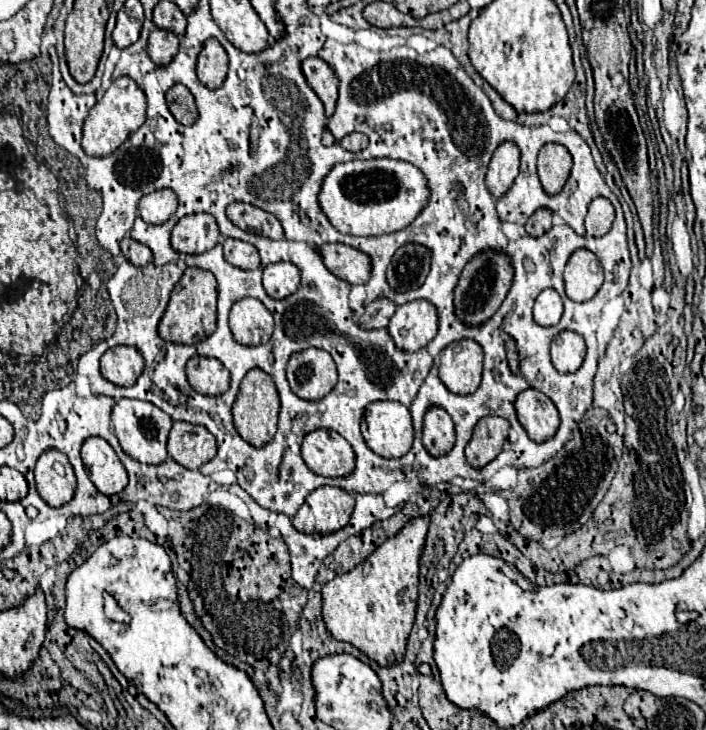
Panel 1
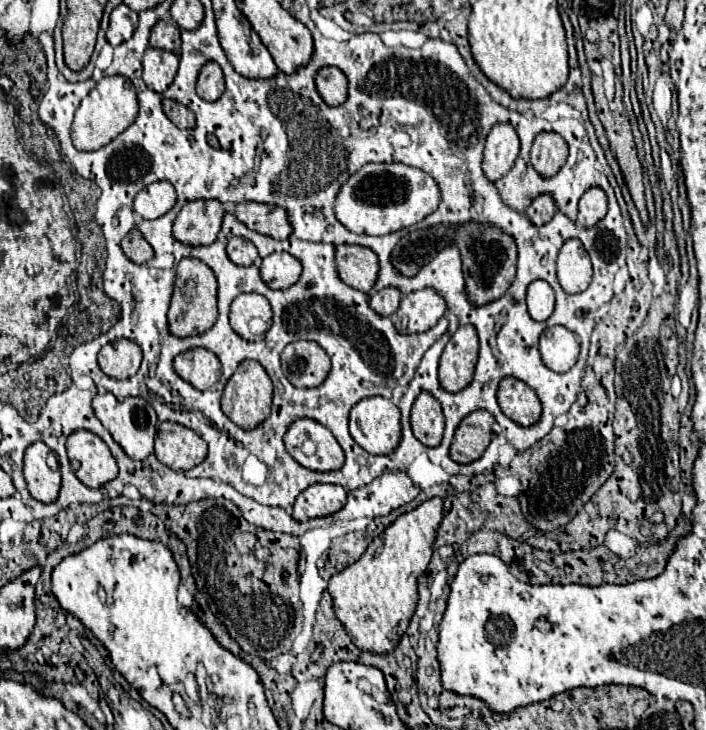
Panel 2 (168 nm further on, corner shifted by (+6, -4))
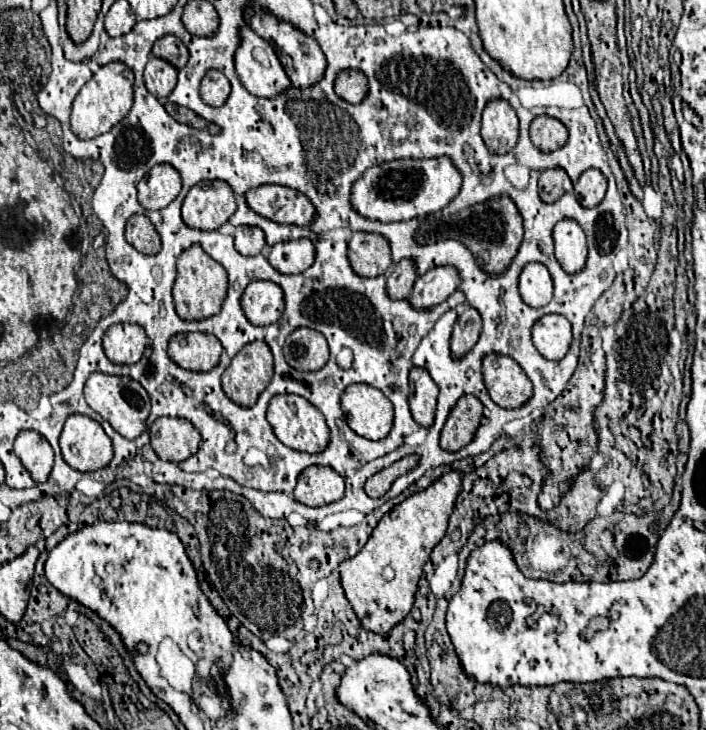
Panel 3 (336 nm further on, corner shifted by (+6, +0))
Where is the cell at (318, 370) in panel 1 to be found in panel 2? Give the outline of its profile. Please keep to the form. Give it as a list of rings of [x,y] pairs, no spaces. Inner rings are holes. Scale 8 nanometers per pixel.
[[[293,342],[281,354],[281,368],[293,386],[321,386],[331,360],[315,342]]]

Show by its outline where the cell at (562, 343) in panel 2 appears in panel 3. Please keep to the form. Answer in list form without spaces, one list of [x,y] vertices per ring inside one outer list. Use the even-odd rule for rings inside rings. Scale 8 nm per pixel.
[[[545,314],[531,330],[535,348],[549,360],[561,360],[571,344],[571,324],[561,314]]]

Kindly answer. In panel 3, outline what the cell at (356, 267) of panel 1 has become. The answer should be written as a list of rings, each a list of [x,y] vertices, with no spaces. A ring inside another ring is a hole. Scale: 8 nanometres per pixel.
[[[353,232],[349,242],[349,260],[359,276],[379,276],[391,266],[391,246],[381,234]]]

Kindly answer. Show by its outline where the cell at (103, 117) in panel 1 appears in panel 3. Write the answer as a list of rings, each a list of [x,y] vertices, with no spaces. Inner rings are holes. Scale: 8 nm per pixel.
[[[109,62],[101,66],[93,78],[79,90],[71,108],[71,130],[79,138],[95,138],[109,132],[117,122],[121,122],[133,104],[133,72],[121,62]]]

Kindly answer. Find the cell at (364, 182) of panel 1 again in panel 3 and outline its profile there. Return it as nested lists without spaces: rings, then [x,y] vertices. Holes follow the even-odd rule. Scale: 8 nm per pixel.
[[[447,156],[421,160],[393,160],[369,168],[351,190],[353,208],[371,220],[399,222],[427,216],[445,208],[461,190],[461,172]]]

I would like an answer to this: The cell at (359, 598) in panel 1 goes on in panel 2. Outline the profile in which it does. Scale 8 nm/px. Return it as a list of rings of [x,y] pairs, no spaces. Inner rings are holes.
[[[431,498],[417,506],[411,512],[401,514],[385,532],[381,532],[365,550],[365,554],[351,566],[347,566],[343,572],[335,574],[329,580],[327,592],[333,598],[333,610],[337,620],[343,624],[343,628],[349,632],[353,644],[365,652],[373,654],[389,654],[397,648],[401,636],[405,634],[409,620],[417,606],[417,578],[425,572],[429,560],[431,560],[431,546],[435,540],[435,532],[441,522],[441,498]]]

